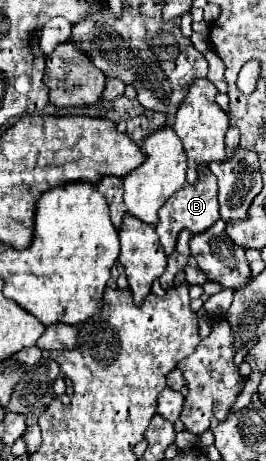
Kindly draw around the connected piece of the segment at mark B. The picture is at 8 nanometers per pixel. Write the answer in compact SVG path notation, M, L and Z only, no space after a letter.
M204 166L204 170L198 170L198 182L194 186L184 184L182 190L178 190L172 198L166 200L166 204L158 212L160 220L156 224L156 232L160 236L160 242L164 246L166 256L174 252L178 234L182 230L190 230L192 234L200 234L206 228L210 228L220 216L218 216L218 184L214 180L214 174Z

